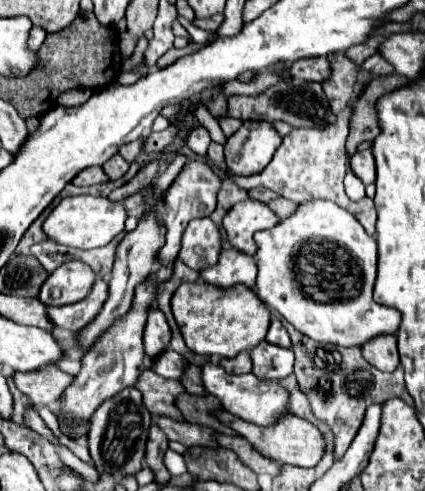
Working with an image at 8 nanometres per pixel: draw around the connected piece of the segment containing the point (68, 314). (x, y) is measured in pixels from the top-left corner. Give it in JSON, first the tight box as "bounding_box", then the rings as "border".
{"bounding_box":[49,278,107,334],"border":[[[97,278],[91,292],[81,302],[75,302],[73,306],[49,308],[49,320],[53,320],[55,328],[65,328],[77,334],[99,314],[105,300],[107,300],[107,284],[101,278]]]}

